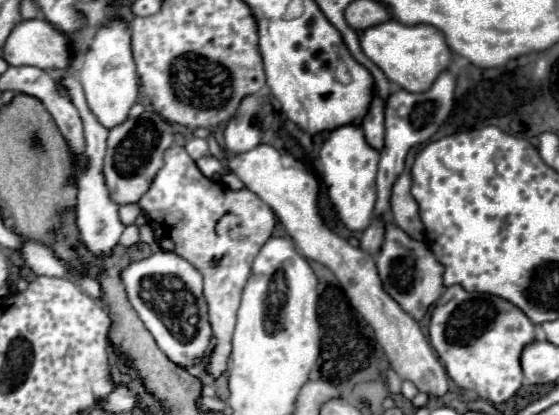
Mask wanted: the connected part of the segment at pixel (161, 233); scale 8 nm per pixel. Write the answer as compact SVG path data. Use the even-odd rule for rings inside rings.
M170 147L164 153L164 167L156 175L152 187L138 203L146 215L148 223L156 233L156 241L164 251L172 251L188 259L204 275L204 297L210 307L210 323L216 337L214 349L208 357L206 371L218 377L228 369L230 361L230 339L236 323L236 311L240 307L242 289L250 277L252 261L258 255L258 249L270 239L274 229L274 213L262 199L250 189L232 191L224 183L216 183L200 173L196 163L188 157L184 147ZM224 213L234 213L238 217L240 231L228 233L228 249L218 265L212 263L212 251L216 243L214 225Z

